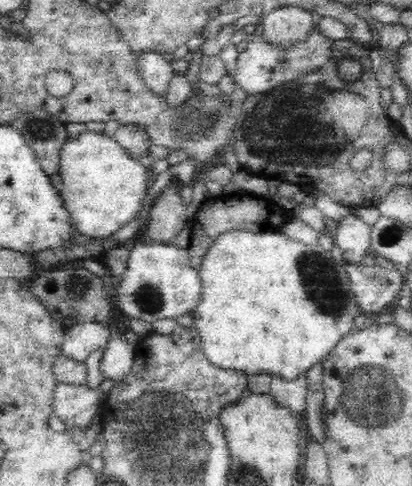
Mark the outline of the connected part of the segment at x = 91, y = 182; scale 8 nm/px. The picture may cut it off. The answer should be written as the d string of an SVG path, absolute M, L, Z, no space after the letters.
M85 131L70 141L60 150L59 175L62 179L59 195L66 210L71 229L93 240L118 233L126 223L130 223L140 211L147 193L147 169L139 161L132 159L126 149L104 133Z

